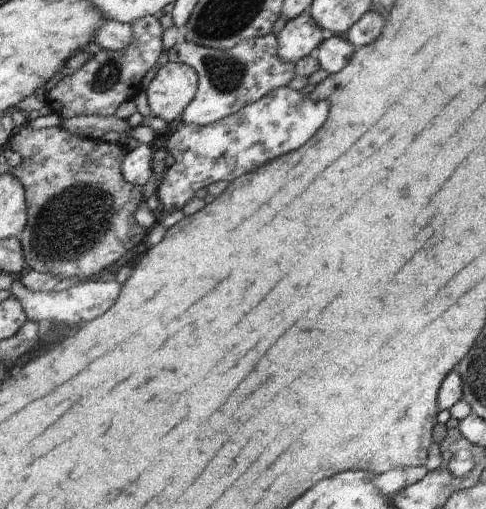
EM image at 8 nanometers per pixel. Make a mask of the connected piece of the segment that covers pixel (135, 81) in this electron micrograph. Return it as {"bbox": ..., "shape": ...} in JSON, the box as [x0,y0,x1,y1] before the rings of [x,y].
{"bbox":[46,16,167,119],"shape":[[[146,16],[130,23],[135,39],[126,49],[121,50],[100,50],[94,57],[88,60],[78,71],[69,77],[62,78],[52,89],[46,90],[47,105],[53,113],[62,119],[75,118],[76,116],[114,116],[118,107],[124,101],[133,100],[150,79],[152,73],[158,68],[157,64],[162,51],[167,50],[162,43],[164,27],[158,21],[158,16]]]}

